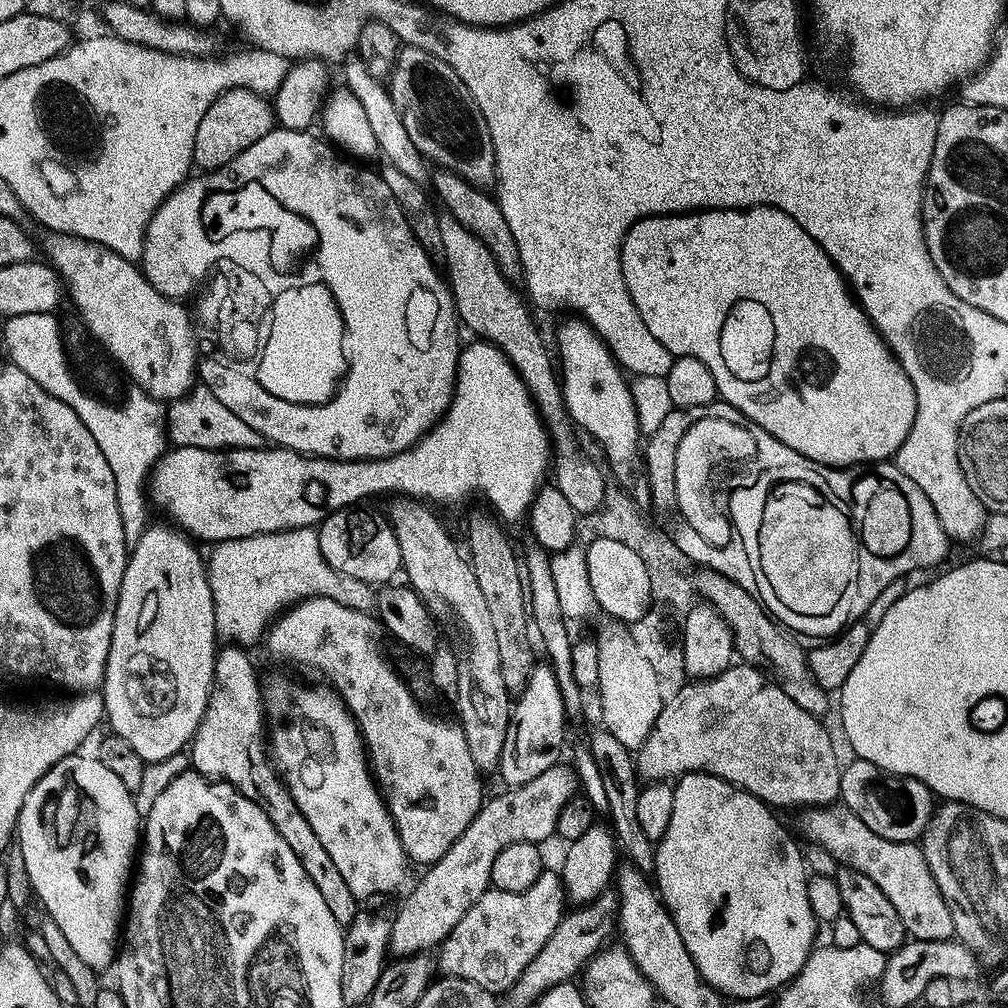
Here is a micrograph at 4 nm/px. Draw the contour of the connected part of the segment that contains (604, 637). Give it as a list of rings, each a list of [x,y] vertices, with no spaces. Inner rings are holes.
[[[606,623],[594,633],[598,646],[598,693],[600,708],[604,711],[603,727],[614,734],[622,746],[639,750],[664,705],[659,698],[658,677],[642,649],[635,645],[633,633],[623,623]]]

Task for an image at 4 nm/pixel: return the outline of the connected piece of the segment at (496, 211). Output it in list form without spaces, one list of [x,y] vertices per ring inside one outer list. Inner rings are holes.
[[[444,169],[436,170],[430,176],[430,188],[435,197],[442,200],[447,207],[447,213],[466,226],[474,235],[490,250],[498,262],[499,269],[508,281],[520,284],[524,281],[524,267],[521,264],[521,255],[518,254],[518,246],[514,241],[514,234],[506,223],[505,215],[502,214],[499,201],[490,195],[485,189],[474,187],[470,183]]]

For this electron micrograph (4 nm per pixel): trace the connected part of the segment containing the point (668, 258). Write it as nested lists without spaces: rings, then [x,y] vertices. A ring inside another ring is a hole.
[[[757,204],[755,208],[709,208],[699,212],[647,216],[639,220],[620,243],[620,269],[630,290],[630,298],[634,306],[638,306],[638,314],[642,314],[642,322],[646,322],[646,330],[650,330],[650,334],[654,334],[654,338],[658,338],[658,342],[662,342],[673,357],[689,356],[698,358],[698,362],[706,362],[710,374],[714,374],[719,399],[737,408],[745,421],[753,420],[761,433],[773,435],[782,445],[820,465],[841,470],[856,466],[852,464],[887,461],[895,457],[897,450],[906,442],[916,413],[916,395],[910,378],[876,327],[868,321],[863,308],[856,303],[848,281],[834,266],[826,250],[822,250],[822,246],[818,246],[818,242],[814,242],[814,238],[810,238],[810,234],[806,234],[806,230],[802,230],[794,218],[790,218],[790,214]]]

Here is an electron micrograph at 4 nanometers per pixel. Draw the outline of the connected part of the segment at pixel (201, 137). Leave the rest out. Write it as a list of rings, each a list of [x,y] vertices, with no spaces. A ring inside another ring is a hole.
[[[227,88],[212,103],[210,110],[202,114],[202,123],[198,125],[198,134],[194,134],[193,165],[204,172],[212,172],[216,168],[226,166],[242,150],[254,146],[258,138],[266,138],[277,123],[273,105],[267,95],[251,92],[245,88]]]

